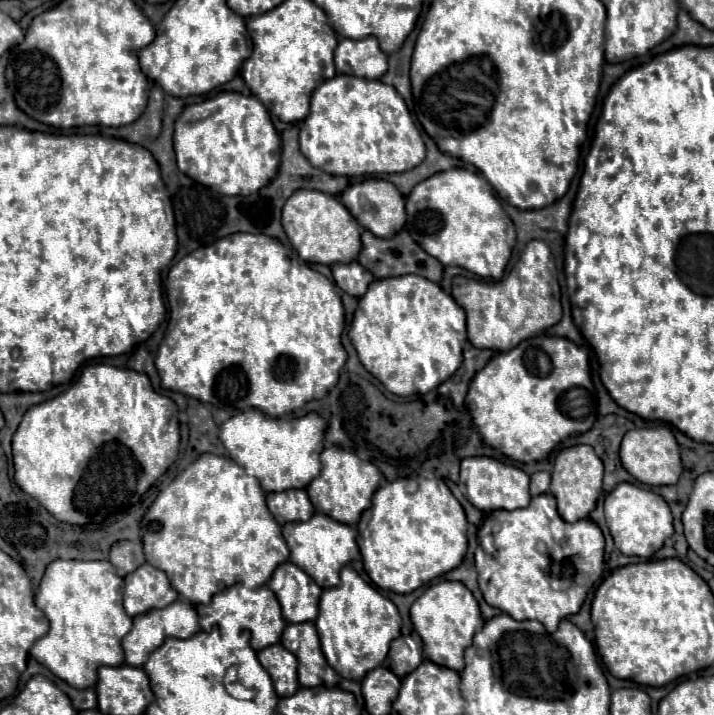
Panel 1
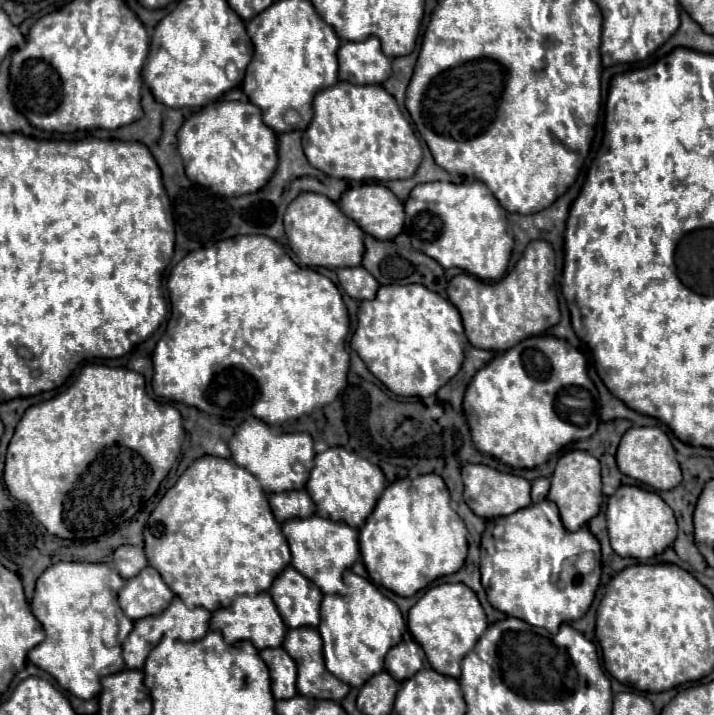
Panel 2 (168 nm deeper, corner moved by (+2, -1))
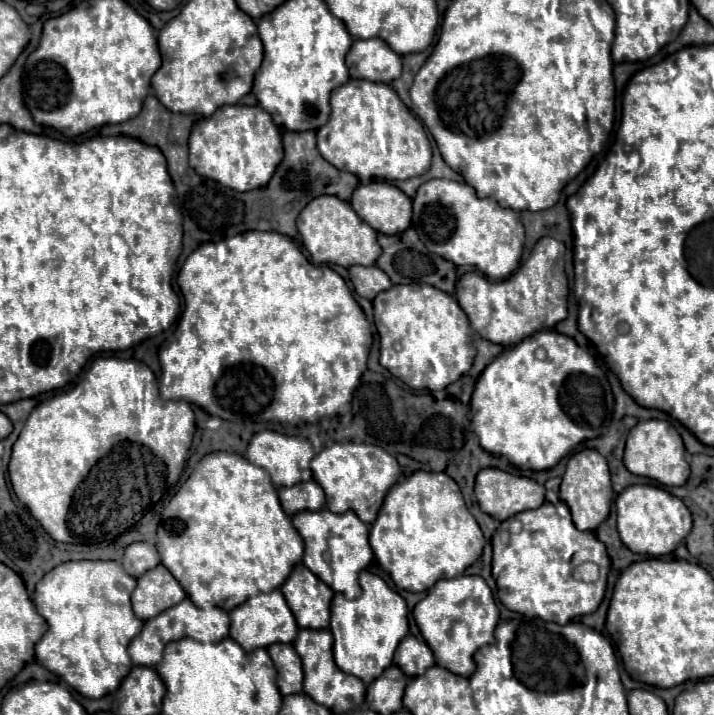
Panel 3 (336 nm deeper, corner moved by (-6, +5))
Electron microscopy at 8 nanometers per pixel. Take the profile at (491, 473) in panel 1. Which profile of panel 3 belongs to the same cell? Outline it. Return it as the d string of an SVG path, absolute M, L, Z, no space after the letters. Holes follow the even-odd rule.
M487 467L487 469L481 469L477 473L477 479L475 479L475 495L477 495L477 501L479 501L479 507L489 513L491 517L499 519L499 521L505 521L525 509L535 509L539 505L543 505L545 501L545 487L539 485L537 481L529 479L529 477L519 477L519 475L511 475L507 471L501 471L501 469L495 469L495 467Z

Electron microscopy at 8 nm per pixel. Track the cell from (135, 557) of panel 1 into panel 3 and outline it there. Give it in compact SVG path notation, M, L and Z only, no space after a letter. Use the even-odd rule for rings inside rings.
M131 543L125 549L125 555L121 559L125 571L131 577L139 577L145 571L149 571L151 567L159 565L159 553L157 547L153 543Z

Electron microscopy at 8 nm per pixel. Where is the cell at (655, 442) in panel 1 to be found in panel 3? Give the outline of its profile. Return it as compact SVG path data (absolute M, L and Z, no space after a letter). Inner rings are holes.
M649 419L649 421L639 421L627 437L625 443L625 467L635 473L643 475L649 479L659 481L661 485L683 485L689 477L689 463L685 461L685 447L683 439L677 433L677 429L661 419Z

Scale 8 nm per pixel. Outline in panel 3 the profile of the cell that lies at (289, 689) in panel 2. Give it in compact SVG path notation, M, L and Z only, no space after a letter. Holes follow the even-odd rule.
M273 643L267 647L275 667L277 667L277 685L281 695L293 695L303 691L303 667L297 651L291 643Z

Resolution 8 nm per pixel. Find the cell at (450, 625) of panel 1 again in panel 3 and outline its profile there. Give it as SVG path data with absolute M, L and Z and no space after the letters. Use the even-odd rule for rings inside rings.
M459 575L453 579L441 579L435 583L423 601L413 609L413 617L419 625L424 641L433 649L439 667L469 677L475 671L473 653L487 643L493 643L493 631L499 621L499 609L493 601L489 585L477 575Z

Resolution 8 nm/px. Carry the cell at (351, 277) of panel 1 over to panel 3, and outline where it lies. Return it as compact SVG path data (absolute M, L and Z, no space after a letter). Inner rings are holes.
M349 267L349 279L353 283L353 289L367 299L375 299L377 293L389 289L393 283L387 279L385 271L379 271L379 267Z

